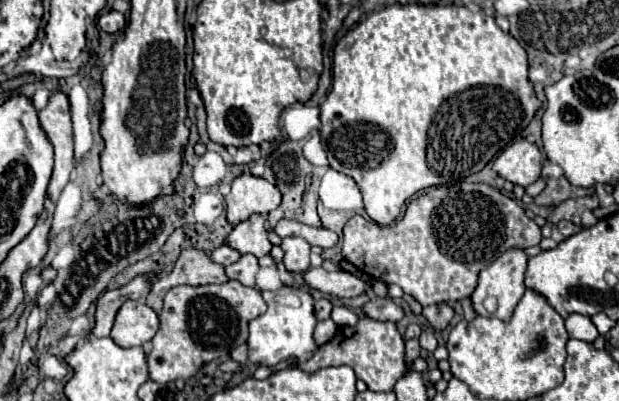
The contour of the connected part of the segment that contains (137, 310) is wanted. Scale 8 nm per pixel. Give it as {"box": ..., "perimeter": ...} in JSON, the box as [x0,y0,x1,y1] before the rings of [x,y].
{"box":[110,300,158,348],"perimeter":[[[126,300],[116,314],[110,338],[122,348],[144,346],[154,338],[158,326],[158,314],[152,312],[152,308],[136,300]]]}

